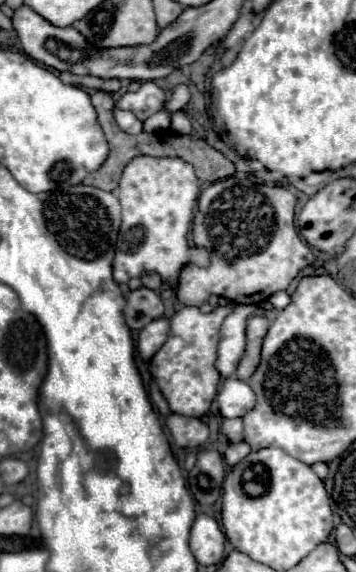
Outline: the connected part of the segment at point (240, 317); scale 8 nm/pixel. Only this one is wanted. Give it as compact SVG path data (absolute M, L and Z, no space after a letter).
M238 305L222 323L220 329L220 345L218 345L218 361L216 361L216 369L220 371L220 375L226 379L230 375L234 375L238 361L244 355L244 347L246 347L246 339L244 339L244 331L246 331L246 321L250 315L254 315L258 311L258 307L254 305Z

